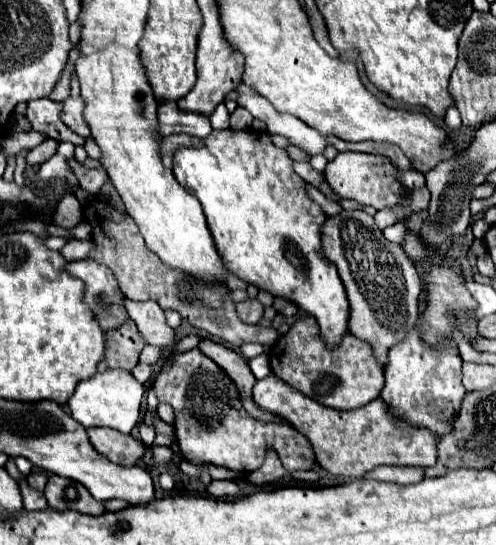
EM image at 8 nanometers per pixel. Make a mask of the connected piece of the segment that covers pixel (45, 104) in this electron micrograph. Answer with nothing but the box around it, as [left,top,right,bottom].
[28,98,84,146]

